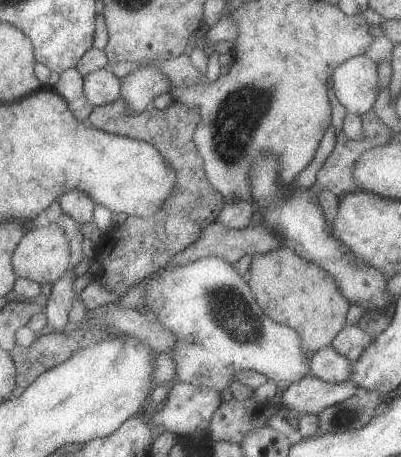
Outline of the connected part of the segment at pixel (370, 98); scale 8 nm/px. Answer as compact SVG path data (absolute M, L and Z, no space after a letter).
M369 57L347 59L333 71L333 89L348 113L363 116L377 101L378 65Z

